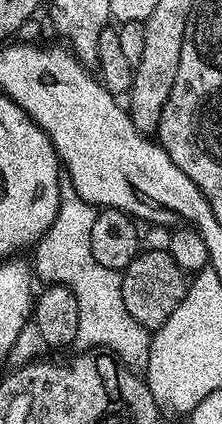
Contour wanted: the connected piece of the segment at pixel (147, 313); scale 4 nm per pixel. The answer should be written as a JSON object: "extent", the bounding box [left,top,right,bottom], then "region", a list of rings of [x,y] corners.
{"extent":[118,249,189,332],"region":[[[144,249],[122,270],[118,283],[125,312],[129,312],[129,316],[133,316],[133,320],[137,320],[137,324],[141,324],[148,332],[159,330],[165,324],[165,320],[173,316],[177,304],[181,304],[181,300],[187,294],[189,285],[185,272],[166,249]]]}

